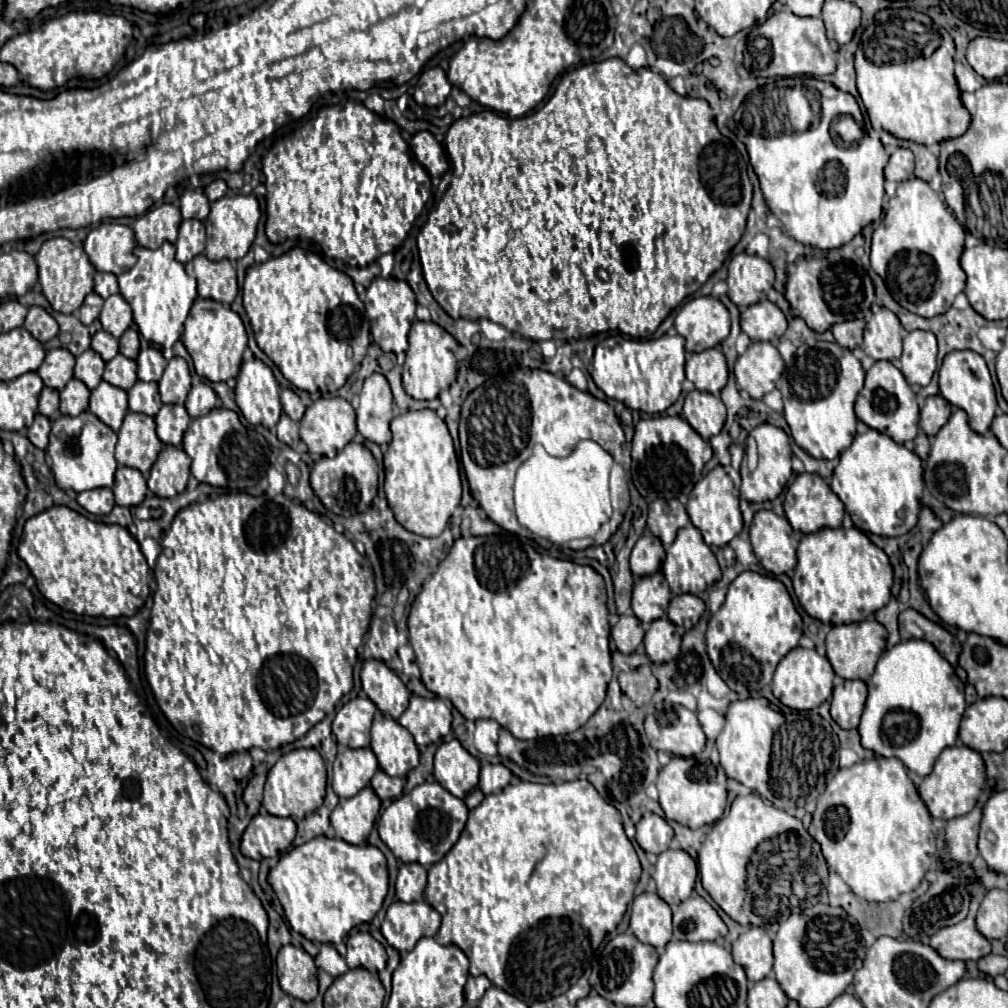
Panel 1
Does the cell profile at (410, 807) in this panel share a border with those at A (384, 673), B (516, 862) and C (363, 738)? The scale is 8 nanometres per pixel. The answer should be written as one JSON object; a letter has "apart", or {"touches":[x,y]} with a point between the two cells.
{"A":"apart","B":{"touches":[455,843]},"C":"apart"}

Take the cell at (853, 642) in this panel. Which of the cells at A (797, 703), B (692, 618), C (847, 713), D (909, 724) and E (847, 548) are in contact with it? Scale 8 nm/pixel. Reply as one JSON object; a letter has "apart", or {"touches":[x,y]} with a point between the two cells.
{"A":{"touches":[831,666]},"B":"apart","C":{"touches":[854,679]},"D":{"touches":[875,665]},"E":{"touches":[853,622]}}

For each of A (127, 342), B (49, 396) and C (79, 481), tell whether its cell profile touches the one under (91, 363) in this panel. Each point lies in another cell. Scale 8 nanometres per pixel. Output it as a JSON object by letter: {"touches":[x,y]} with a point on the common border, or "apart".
{"A":"apart","B":"apart","C":"apart"}

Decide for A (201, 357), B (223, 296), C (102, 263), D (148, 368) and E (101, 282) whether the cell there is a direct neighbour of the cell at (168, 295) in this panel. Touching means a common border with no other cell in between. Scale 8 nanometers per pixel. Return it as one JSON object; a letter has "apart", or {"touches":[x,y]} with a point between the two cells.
{"A":{"touches":[187,317]},"B":{"touches":[194,280]},"C":{"touches":[133,265]},"D":{"touches":[154,346]},"E":{"touches":[117,284]}}

